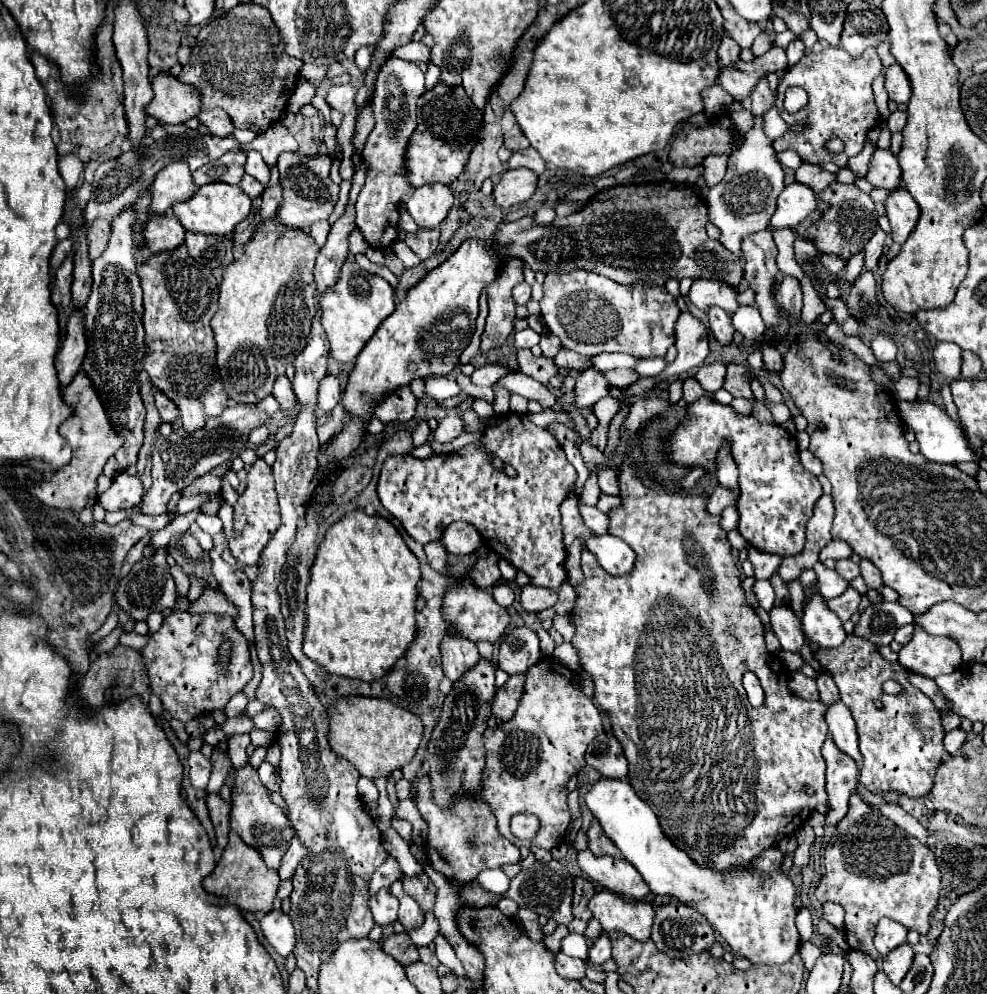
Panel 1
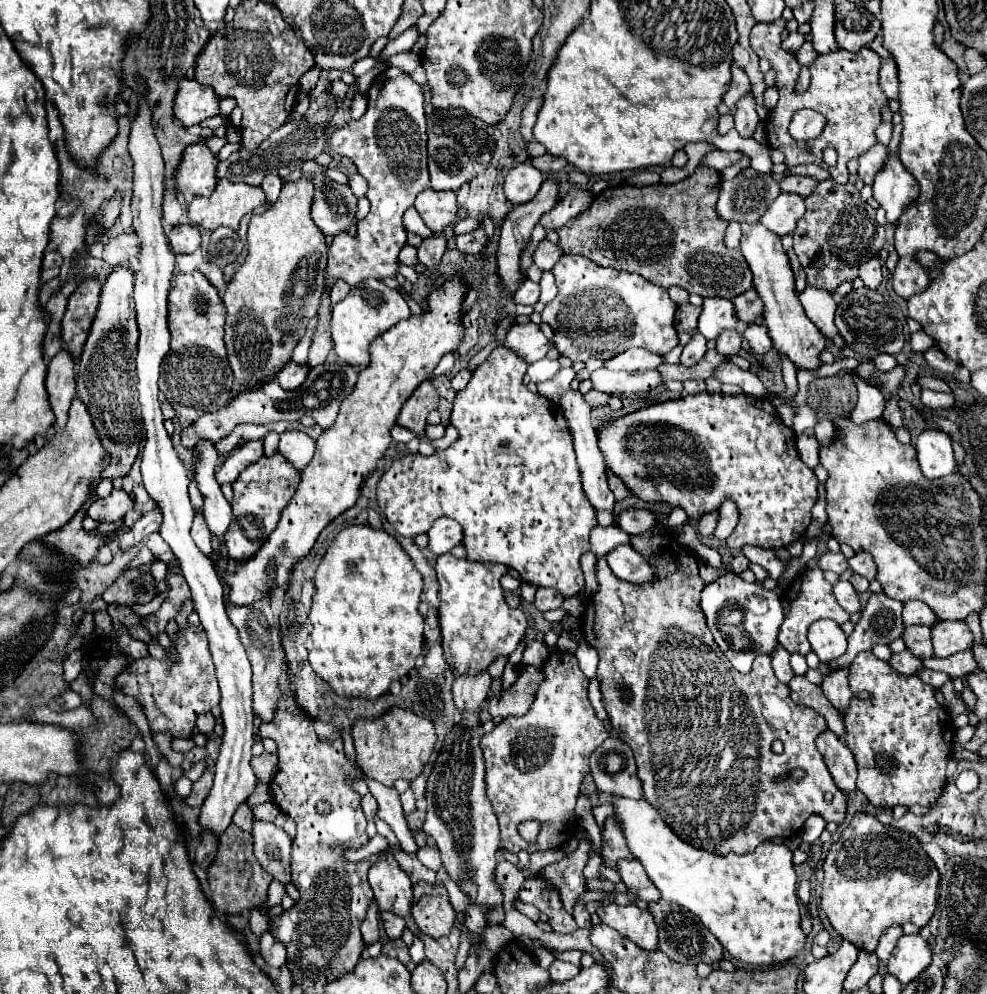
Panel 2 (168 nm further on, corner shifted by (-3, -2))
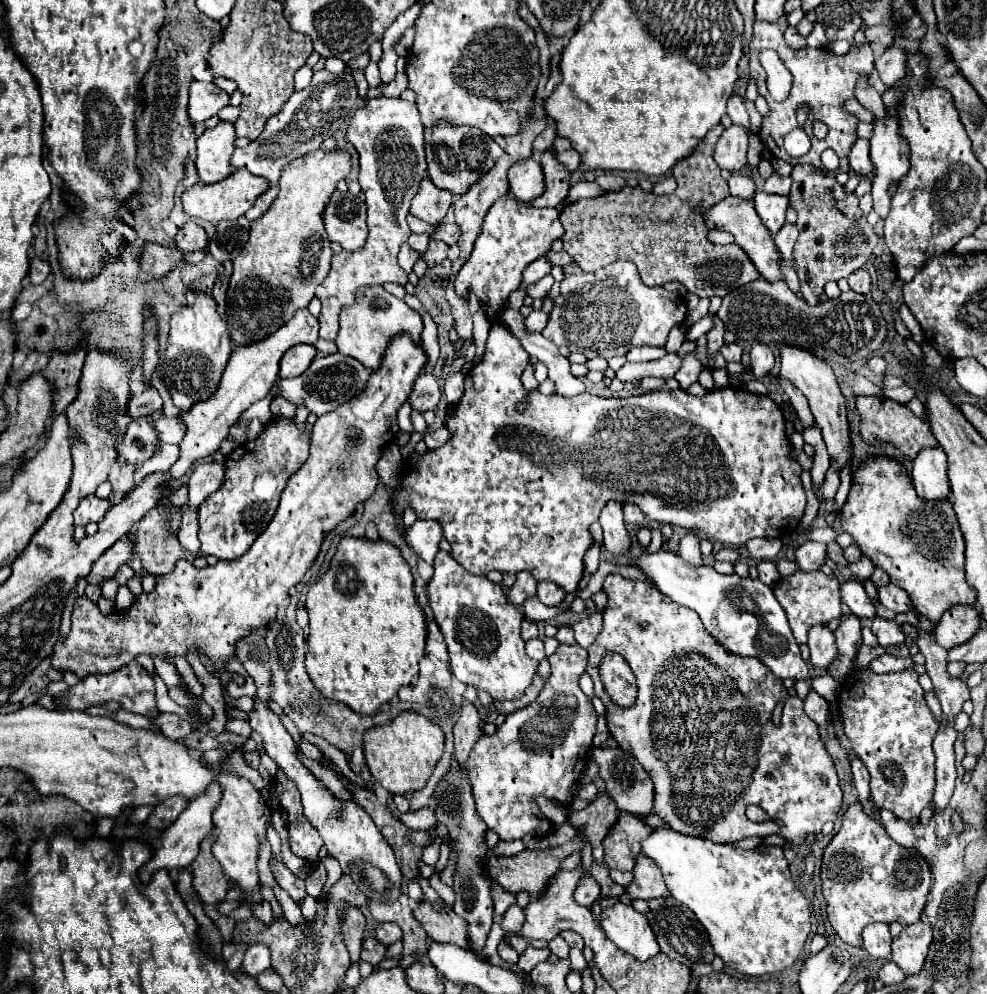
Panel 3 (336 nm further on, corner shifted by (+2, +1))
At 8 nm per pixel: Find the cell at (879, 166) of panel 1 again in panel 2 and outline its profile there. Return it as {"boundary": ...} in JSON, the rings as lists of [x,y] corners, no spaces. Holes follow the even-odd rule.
{"boundary":[[[875,144],[873,148],[869,148],[861,158],[859,158],[859,178],[865,184],[873,184],[875,174],[879,172],[879,168],[883,166],[887,158],[887,146],[883,144]]]}

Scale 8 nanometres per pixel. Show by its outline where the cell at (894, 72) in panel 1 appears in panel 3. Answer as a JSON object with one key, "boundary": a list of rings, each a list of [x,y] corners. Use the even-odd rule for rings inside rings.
{"boundary":[[[888,47],[876,57],[874,67],[884,85],[892,87],[900,77],[904,77],[904,67],[906,67],[904,63],[906,63],[906,53],[900,47]]]}

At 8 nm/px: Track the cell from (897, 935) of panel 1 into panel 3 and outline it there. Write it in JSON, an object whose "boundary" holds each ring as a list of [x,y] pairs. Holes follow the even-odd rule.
{"boundary":[[[874,923],[868,925],[862,933],[864,937],[864,949],[874,957],[874,959],[888,959],[890,957],[890,925],[888,923]]]}

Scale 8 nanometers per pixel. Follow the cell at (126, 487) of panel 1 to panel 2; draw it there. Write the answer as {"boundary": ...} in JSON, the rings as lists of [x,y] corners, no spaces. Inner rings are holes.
{"boundary":[[[113,490],[107,498],[95,500],[89,506],[87,516],[93,518],[95,522],[117,522],[117,520],[123,520],[131,508],[133,508],[131,494],[123,490]]]}

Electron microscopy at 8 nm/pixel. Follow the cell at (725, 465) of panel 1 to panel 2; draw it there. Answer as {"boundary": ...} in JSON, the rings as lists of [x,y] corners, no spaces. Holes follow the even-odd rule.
{"boundary":[[[725,502],[725,506],[721,506],[721,510],[719,510],[719,524],[717,524],[715,532],[713,532],[713,538],[725,540],[733,532],[733,528],[737,524],[737,518],[739,518],[739,514],[735,510],[735,504]]]}

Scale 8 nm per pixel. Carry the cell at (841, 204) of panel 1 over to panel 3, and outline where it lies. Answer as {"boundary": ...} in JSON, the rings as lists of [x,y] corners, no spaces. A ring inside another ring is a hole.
{"boundary":[[[796,165],[792,171],[792,191],[788,195],[790,207],[796,211],[798,221],[798,241],[794,245],[794,257],[798,265],[798,277],[802,285],[804,299],[814,305],[824,293],[828,281],[838,281],[848,277],[856,269],[864,267],[872,257],[878,243],[874,227],[868,223],[866,215],[858,207],[856,193],[844,191],[834,177],[826,175],[814,165]]]}

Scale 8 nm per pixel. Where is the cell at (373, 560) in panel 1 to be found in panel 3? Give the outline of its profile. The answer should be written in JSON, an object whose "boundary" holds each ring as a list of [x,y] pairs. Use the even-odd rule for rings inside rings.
{"boundary":[[[344,537],[330,561],[330,569],[308,589],[308,595],[306,595],[306,609],[308,609],[308,615],[310,615],[310,637],[308,637],[308,653],[306,653],[306,671],[312,679],[312,683],[316,685],[316,689],[330,697],[330,699],[336,699],[336,701],[342,701],[346,703],[352,711],[356,713],[364,713],[364,715],[372,715],[380,709],[382,703],[390,701],[398,689],[402,685],[410,685],[414,675],[418,673],[418,661],[424,657],[424,639],[426,639],[426,623],[424,623],[424,613],[422,609],[418,607],[418,601],[416,601],[416,595],[414,595],[414,579],[412,579],[412,573],[410,573],[410,567],[408,563],[402,559],[402,555],[398,553],[398,547],[394,547],[392,543],[388,541],[370,541],[370,539],[356,539],[356,537]]]}

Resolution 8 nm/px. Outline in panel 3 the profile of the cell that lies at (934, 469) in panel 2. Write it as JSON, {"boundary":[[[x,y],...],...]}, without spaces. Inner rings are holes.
{"boundary":[[[926,447],[916,455],[912,481],[922,499],[946,499],[950,495],[946,453],[942,447]]]}

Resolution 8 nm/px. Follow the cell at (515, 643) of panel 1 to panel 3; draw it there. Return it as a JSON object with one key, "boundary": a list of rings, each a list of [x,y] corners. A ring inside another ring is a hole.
{"boundary":[[[530,639],[528,643],[526,643],[526,653],[528,653],[528,657],[532,657],[534,661],[542,661],[546,655],[544,655],[544,645],[542,645],[542,641],[540,639]]]}

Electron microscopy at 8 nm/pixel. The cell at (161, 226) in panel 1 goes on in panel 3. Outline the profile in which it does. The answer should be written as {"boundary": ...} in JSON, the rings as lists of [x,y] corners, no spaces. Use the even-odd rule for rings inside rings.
{"boundary":[[[190,221],[178,229],[174,243],[176,243],[176,249],[180,251],[202,251],[208,245],[208,237],[206,237],[206,231],[198,223]]]}

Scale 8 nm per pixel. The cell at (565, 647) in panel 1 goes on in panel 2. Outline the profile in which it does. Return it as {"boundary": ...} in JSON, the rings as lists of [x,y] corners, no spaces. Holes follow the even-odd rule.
{"boundary":[[[581,640],[575,656],[579,658],[579,668],[585,672],[585,676],[587,678],[593,678],[595,676],[595,670],[597,670],[597,662],[599,662],[597,650],[591,644],[587,644],[585,640]]]}

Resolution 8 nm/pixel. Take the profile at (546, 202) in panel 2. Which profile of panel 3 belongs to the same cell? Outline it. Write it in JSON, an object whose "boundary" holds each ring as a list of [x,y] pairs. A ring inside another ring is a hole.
{"boundary":[[[546,151],[542,155],[540,165],[542,165],[542,171],[544,171],[546,189],[540,197],[530,201],[530,205],[532,207],[558,207],[558,205],[564,203],[564,199],[568,195],[568,189],[570,189],[568,175],[570,175],[570,171],[564,165],[560,165],[554,159],[554,153],[550,153],[550,151]]]}

